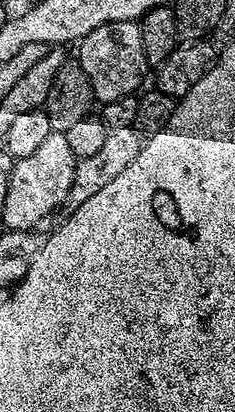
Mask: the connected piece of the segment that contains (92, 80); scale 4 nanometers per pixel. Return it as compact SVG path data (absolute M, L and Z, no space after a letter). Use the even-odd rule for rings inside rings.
M137 21L104 24L88 32L77 43L76 65L82 69L90 85L91 95L99 103L120 102L131 97L130 93L142 82L146 57L142 47L142 28Z

